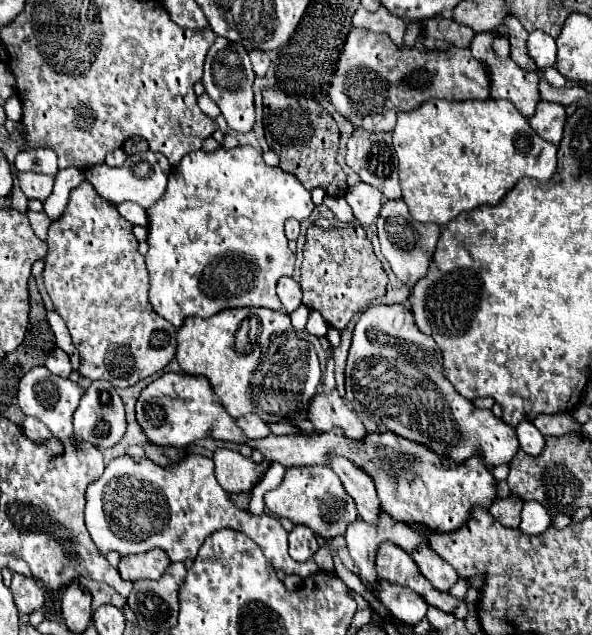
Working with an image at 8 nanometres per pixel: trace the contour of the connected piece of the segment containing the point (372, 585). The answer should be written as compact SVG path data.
M385 512L381 514L377 526L367 526L363 520L351 524L351 528L347 528L345 540L351 558L359 566L359 578L367 592L371 592L373 596L379 588L379 576L375 572L375 554L383 540L395 540L395 544L401 544L401 548L409 554L417 546L429 542L423 540L421 534L417 534L415 530L403 528L403 524L395 524L395 520L391 520L391 516L387 516Z

